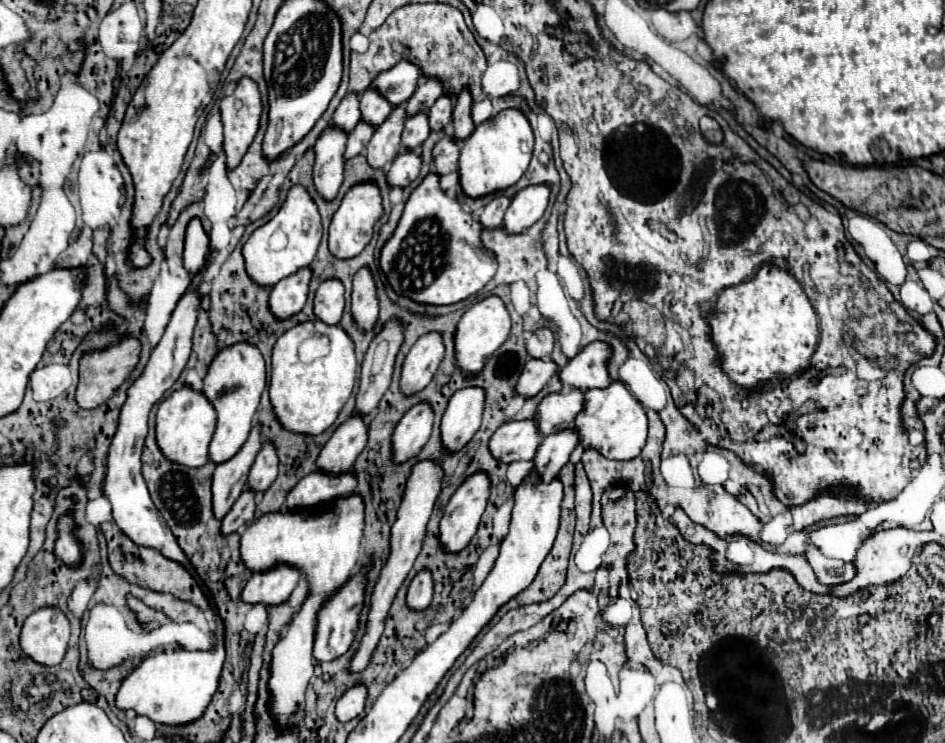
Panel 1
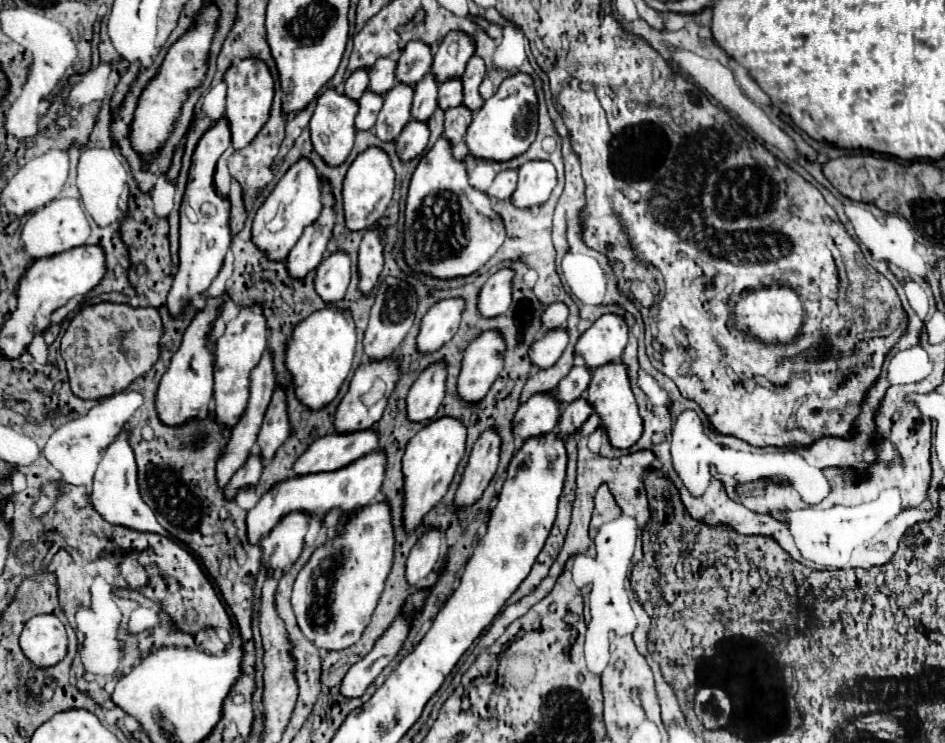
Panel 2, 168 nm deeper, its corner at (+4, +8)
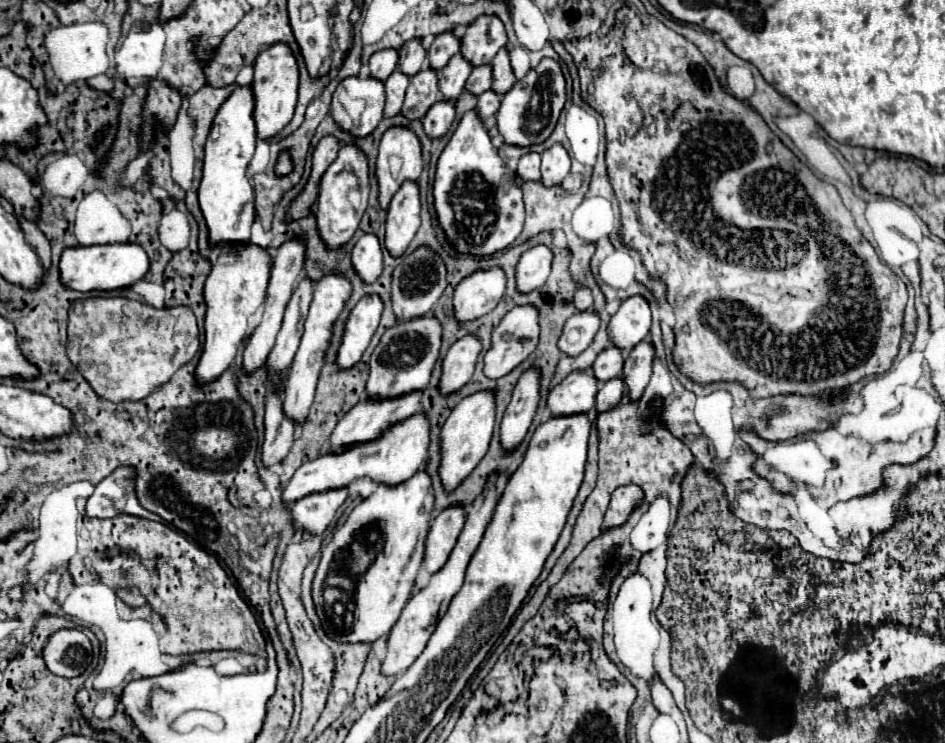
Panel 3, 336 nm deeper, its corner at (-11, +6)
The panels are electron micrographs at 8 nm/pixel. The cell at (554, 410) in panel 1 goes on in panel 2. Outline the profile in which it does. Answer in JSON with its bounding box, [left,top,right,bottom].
[556,365,592,403]

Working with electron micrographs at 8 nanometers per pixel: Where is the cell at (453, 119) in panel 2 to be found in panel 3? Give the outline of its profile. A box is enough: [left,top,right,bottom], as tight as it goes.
[475,91,499,121]

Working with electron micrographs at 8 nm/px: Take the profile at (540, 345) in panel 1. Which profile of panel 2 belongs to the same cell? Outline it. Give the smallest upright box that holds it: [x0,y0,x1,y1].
[542,301,568,329]

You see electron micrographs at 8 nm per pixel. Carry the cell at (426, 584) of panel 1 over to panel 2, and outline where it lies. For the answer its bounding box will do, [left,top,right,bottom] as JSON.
[406,529,442,585]

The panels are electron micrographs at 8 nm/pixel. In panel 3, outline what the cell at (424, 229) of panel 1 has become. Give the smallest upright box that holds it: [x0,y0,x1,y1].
[433,111,525,255]

